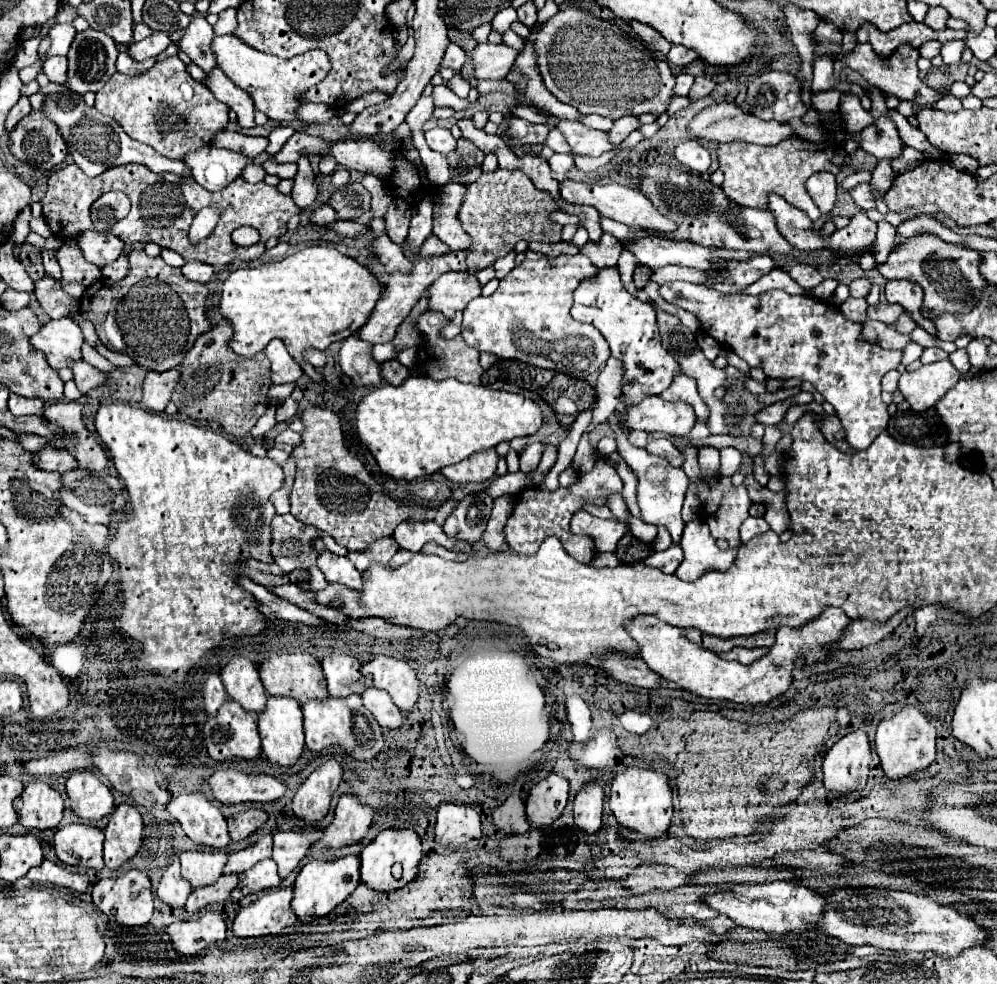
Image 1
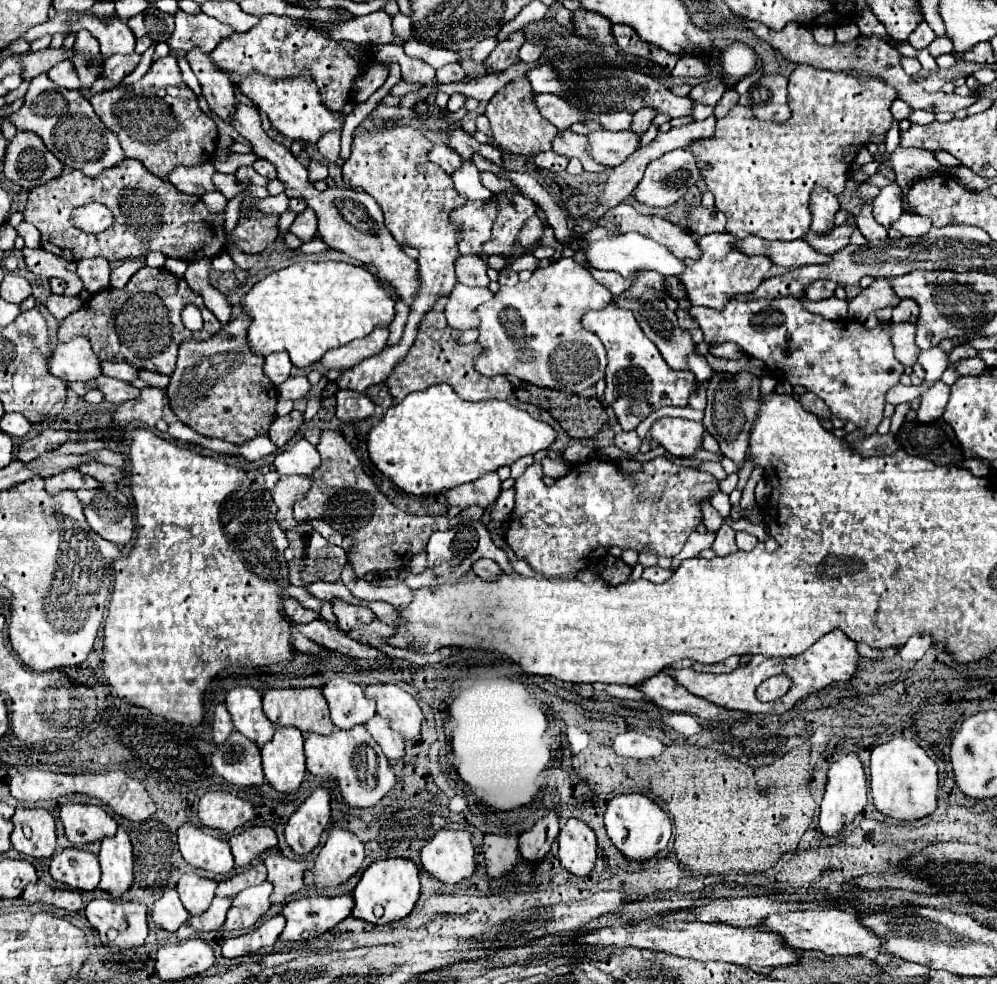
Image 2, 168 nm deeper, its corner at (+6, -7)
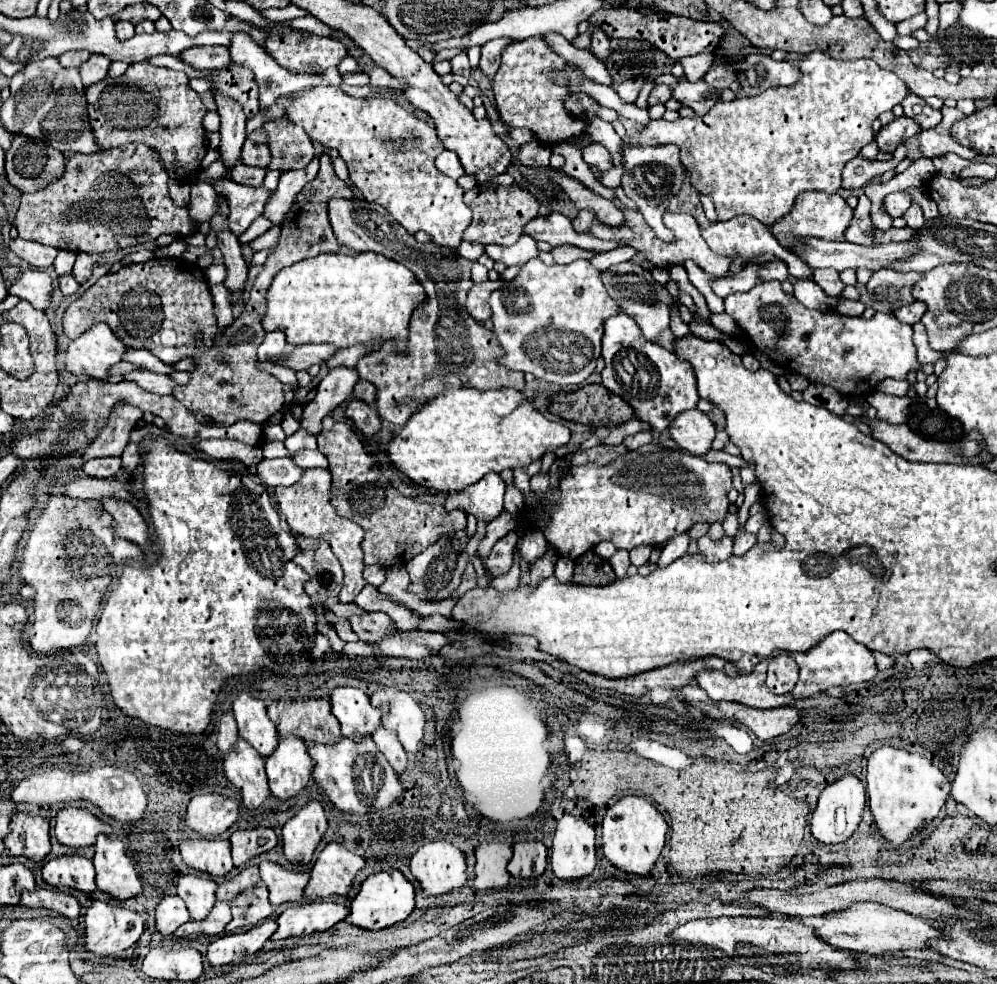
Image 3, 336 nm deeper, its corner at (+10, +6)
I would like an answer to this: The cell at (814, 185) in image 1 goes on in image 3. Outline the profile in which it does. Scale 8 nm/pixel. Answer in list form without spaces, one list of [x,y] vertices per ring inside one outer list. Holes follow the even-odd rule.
[[[805,192],[795,202],[795,208],[791,210],[791,214],[781,218],[781,222],[777,222],[777,226],[771,226],[769,232],[777,238],[777,242],[785,250],[791,252],[797,246],[803,246],[807,238],[823,238],[823,240],[833,240],[833,242],[845,240],[843,234],[845,234],[851,218],[853,218],[853,208],[849,208],[849,204],[839,194]]]

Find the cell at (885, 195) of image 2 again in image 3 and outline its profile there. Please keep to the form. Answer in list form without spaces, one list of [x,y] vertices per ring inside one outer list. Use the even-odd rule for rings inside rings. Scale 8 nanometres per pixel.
[[[893,192],[885,198],[885,210],[891,218],[899,218],[911,206],[911,196],[907,192]]]

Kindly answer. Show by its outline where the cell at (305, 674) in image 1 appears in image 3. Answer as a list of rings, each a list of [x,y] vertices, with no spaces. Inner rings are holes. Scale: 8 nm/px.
[[[275,700],[267,712],[281,736],[293,734],[311,744],[333,744],[341,738],[339,722],[327,700]]]

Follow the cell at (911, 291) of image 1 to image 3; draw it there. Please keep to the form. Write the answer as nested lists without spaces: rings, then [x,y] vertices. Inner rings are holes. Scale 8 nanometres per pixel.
[[[913,302],[913,304],[909,304],[909,306],[903,306],[903,308],[899,308],[897,312],[895,312],[895,318],[897,320],[901,320],[901,322],[905,322],[905,324],[917,324],[919,320],[921,320],[921,316],[925,314],[925,310],[927,310],[927,306],[923,304],[923,302]]]

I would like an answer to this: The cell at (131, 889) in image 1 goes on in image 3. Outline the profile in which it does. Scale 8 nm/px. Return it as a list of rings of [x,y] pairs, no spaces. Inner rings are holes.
[[[95,900],[85,914],[85,948],[97,956],[117,958],[143,934],[141,914],[125,906]]]

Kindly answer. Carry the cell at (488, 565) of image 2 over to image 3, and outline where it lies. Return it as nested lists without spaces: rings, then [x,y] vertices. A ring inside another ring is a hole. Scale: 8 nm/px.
[[[509,532],[505,538],[501,538],[495,546],[493,552],[489,554],[487,560],[483,560],[483,566],[491,572],[491,576],[501,576],[507,574],[509,568],[513,566],[513,550],[517,544],[517,534]]]

